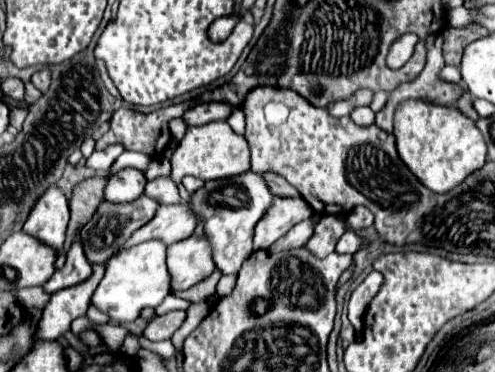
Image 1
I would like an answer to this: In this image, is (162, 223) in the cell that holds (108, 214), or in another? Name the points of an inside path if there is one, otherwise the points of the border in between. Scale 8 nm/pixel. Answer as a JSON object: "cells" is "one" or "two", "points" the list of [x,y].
{"cells":"two","points":[[119,252],[122,245],[131,237],[131,234],[136,232],[136,229],[148,224],[148,221],[155,217],[159,206]]}

